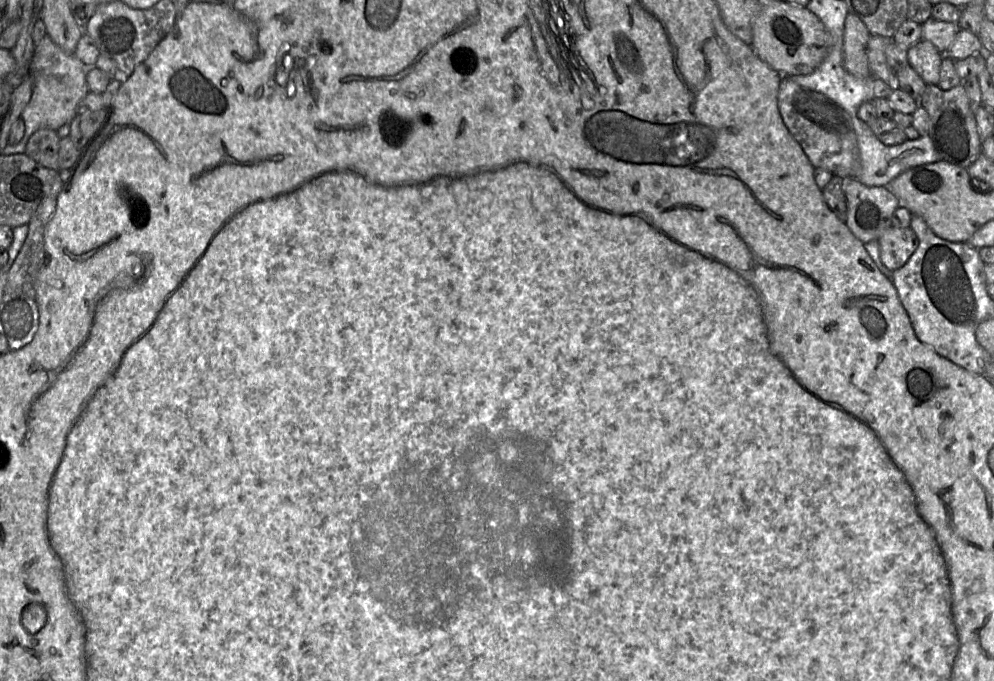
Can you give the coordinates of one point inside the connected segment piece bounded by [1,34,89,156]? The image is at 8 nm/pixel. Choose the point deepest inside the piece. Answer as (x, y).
(59, 79)

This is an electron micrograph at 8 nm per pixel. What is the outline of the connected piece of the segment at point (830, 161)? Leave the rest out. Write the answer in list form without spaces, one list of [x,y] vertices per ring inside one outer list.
[[[782,76],[778,107],[784,124],[814,168],[825,169],[840,178],[855,178],[859,174],[857,136],[850,115],[841,106],[824,94],[802,87],[788,76]]]

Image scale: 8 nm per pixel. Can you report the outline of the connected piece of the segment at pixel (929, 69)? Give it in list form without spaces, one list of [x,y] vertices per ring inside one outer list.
[[[923,39],[907,50],[909,65],[927,85],[938,84],[942,57],[931,42]]]

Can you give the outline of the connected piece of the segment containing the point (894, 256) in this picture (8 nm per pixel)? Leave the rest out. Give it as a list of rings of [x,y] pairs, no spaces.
[[[889,227],[877,240],[880,258],[890,271],[901,268],[918,246],[918,238],[910,228]]]

